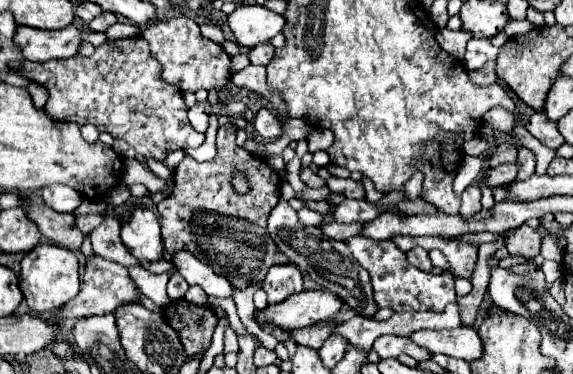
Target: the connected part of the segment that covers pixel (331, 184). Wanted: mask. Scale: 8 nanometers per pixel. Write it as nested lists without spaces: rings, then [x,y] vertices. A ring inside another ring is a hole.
[[[332,176],[332,178],[326,180],[326,186],[330,188],[330,192],[342,194],[344,198],[356,198],[356,200],[366,198],[362,184],[350,180],[350,178],[334,178],[334,176]]]

